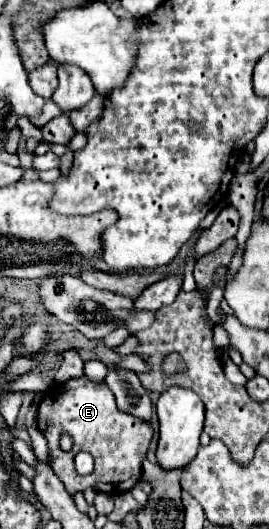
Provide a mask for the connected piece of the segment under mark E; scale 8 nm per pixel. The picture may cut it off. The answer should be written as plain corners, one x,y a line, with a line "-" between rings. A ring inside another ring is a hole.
82,376
64,384
56,382
48,390
50,392
44,394
44,402
40,402
38,406
38,426
52,448
52,468
56,476
64,482
66,490
74,496
84,488
94,488
106,494
120,494
134,488
142,476
142,462
152,440
152,426
120,412
116,408
112,390
104,382
96,384
-
62,434
68,434
74,440
72,450
68,452
60,448
-
80,450
90,452
94,456
94,472
88,476
80,476
74,468
74,456

